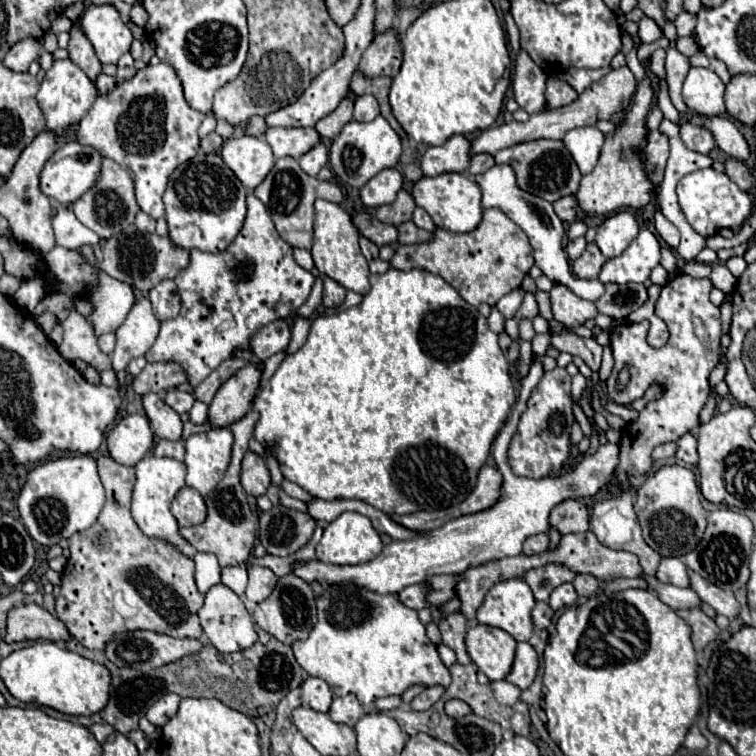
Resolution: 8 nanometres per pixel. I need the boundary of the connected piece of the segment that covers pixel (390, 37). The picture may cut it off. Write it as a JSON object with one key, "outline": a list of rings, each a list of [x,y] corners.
{"outline":[[[394,29],[378,33],[370,47],[364,51],[358,69],[370,77],[396,77],[402,65],[402,49],[400,39]]]}

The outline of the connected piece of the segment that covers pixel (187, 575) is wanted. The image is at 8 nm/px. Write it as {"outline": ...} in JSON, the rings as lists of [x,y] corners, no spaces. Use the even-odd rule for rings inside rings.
{"outline":[[[100,457],[98,475],[106,491],[106,503],[92,527],[68,539],[70,559],[62,571],[56,617],[64,621],[70,635],[86,649],[104,649],[116,633],[136,629],[148,629],[176,639],[202,639],[204,631],[198,609],[204,603],[204,595],[194,581],[194,561],[174,551],[168,543],[142,535],[134,523],[130,515],[130,495],[134,489],[132,467],[120,465],[112,457]]]}

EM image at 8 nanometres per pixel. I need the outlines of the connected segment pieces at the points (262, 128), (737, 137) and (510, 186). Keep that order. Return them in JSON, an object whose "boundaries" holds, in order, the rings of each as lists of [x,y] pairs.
{"boundaries":[[[[264,117],[250,119],[248,125],[246,125],[246,133],[254,135],[254,137],[262,137],[266,133],[266,121],[264,121]]],[[[694,117],[690,123],[704,125],[714,133],[716,145],[720,151],[724,151],[728,157],[734,157],[738,161],[750,161],[750,145],[746,137],[736,129],[736,125],[726,117]]],[[[494,165],[492,169],[488,169],[482,175],[476,175],[476,183],[482,191],[482,207],[498,207],[502,209],[528,237],[530,237],[530,245],[534,249],[534,263],[542,269],[542,273],[546,277],[550,277],[554,283],[562,283],[566,287],[570,287],[578,297],[586,299],[586,301],[596,301],[598,297],[602,297],[604,293],[604,283],[600,283],[598,279],[592,281],[578,281],[570,275],[568,269],[568,257],[564,253],[562,247],[562,239],[564,239],[564,225],[558,219],[558,215],[554,213],[554,207],[550,203],[546,203],[544,199],[538,199],[536,195],[530,195],[522,189],[516,187],[516,179],[514,179],[514,171],[512,167],[498,167]]]]}

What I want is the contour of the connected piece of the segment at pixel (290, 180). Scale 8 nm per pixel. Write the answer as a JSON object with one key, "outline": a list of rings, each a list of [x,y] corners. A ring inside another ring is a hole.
{"outline":[[[284,157],[278,159],[270,175],[254,189],[254,195],[266,205],[278,235],[292,247],[302,247],[310,249],[312,247],[312,223],[314,223],[314,201],[316,199],[326,199],[332,203],[342,201],[342,191],[336,183],[322,183],[316,181],[314,177],[306,175],[296,159]]]}

